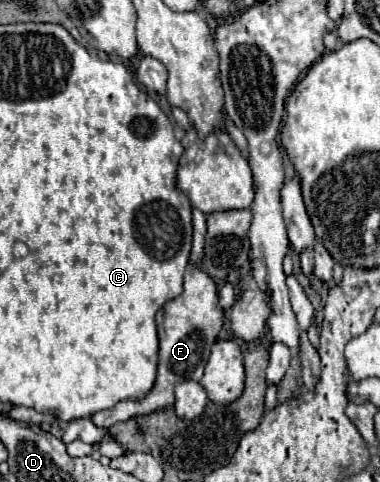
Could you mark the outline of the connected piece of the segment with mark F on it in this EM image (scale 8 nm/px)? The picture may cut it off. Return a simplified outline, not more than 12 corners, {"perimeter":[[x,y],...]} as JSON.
{"perimeter":[[196,264],[184,294],[158,314],[160,364],[146,398],[90,420],[116,422],[174,404],[174,384],[200,380],[222,330],[214,280]]}

